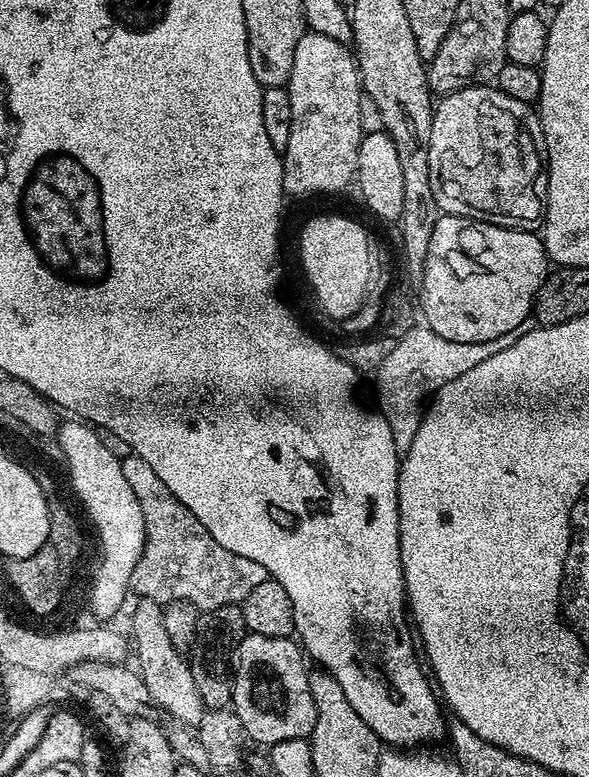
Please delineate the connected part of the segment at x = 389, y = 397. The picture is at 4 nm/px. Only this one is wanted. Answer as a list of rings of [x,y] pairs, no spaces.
[[[415,326],[408,333],[396,340],[394,350],[375,372],[376,400],[378,410],[386,418],[386,426],[390,426],[390,434],[394,434],[394,446],[397,453],[410,450],[410,442],[414,442],[414,434],[418,434],[418,426],[422,422],[426,405],[446,382],[454,382],[454,378],[466,374],[478,362],[490,358],[490,354],[498,354],[498,350],[506,350],[513,342],[518,342],[519,331],[502,334],[502,338],[494,338],[490,342],[450,342],[442,338],[442,334],[434,334],[427,326]]]

